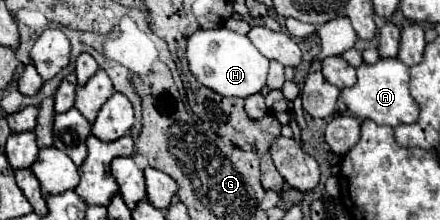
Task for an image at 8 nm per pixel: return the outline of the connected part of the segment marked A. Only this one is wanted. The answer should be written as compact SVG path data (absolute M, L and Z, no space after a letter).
M382 58L376 64L362 64L356 72L356 84L342 88L342 100L356 118L370 118L376 124L386 124L392 128L398 124L412 124L418 118L418 106L414 106L414 100L408 92L410 72L408 66L402 64L398 58Z

